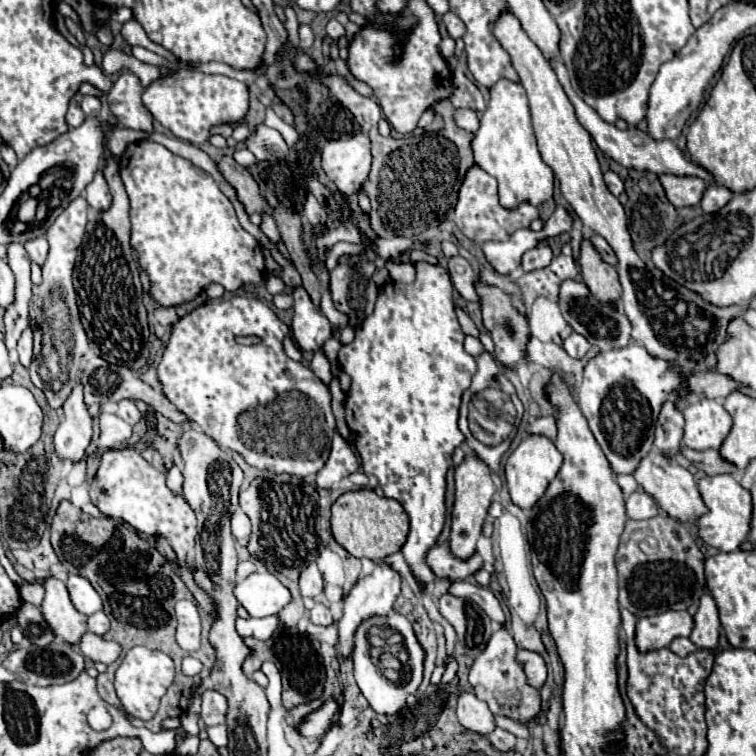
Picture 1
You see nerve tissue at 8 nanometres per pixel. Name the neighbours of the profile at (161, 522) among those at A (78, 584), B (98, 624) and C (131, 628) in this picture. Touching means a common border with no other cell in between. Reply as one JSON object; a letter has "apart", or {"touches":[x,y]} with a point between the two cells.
{"A":"apart","B":"apart","C":{"touches":[123,520]}}

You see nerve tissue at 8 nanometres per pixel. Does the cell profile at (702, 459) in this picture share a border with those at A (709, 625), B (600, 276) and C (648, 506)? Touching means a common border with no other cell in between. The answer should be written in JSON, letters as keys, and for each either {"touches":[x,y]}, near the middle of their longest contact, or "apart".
{"A":"apart","B":"apart","C":"apart"}

